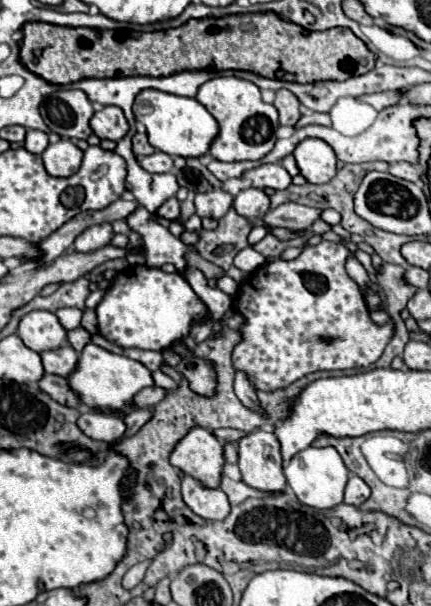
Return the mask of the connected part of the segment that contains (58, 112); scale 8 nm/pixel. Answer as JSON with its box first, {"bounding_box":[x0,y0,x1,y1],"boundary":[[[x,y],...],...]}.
{"bounding_box":[41,90,93,140],"boundary":[[[57,90],[41,104],[41,116],[49,130],[71,140],[87,140],[93,134],[89,126],[93,114],[91,100],[79,90]]]}

